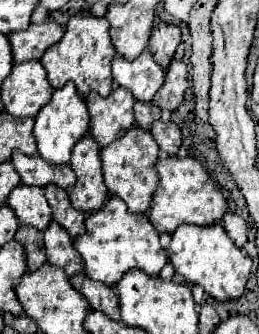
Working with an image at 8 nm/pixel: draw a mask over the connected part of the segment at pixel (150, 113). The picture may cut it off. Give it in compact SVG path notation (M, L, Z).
M135 102L135 124L137 126L149 128L151 122L155 122L159 118L161 118L161 108L159 106L155 106L153 102L147 102L147 104Z

